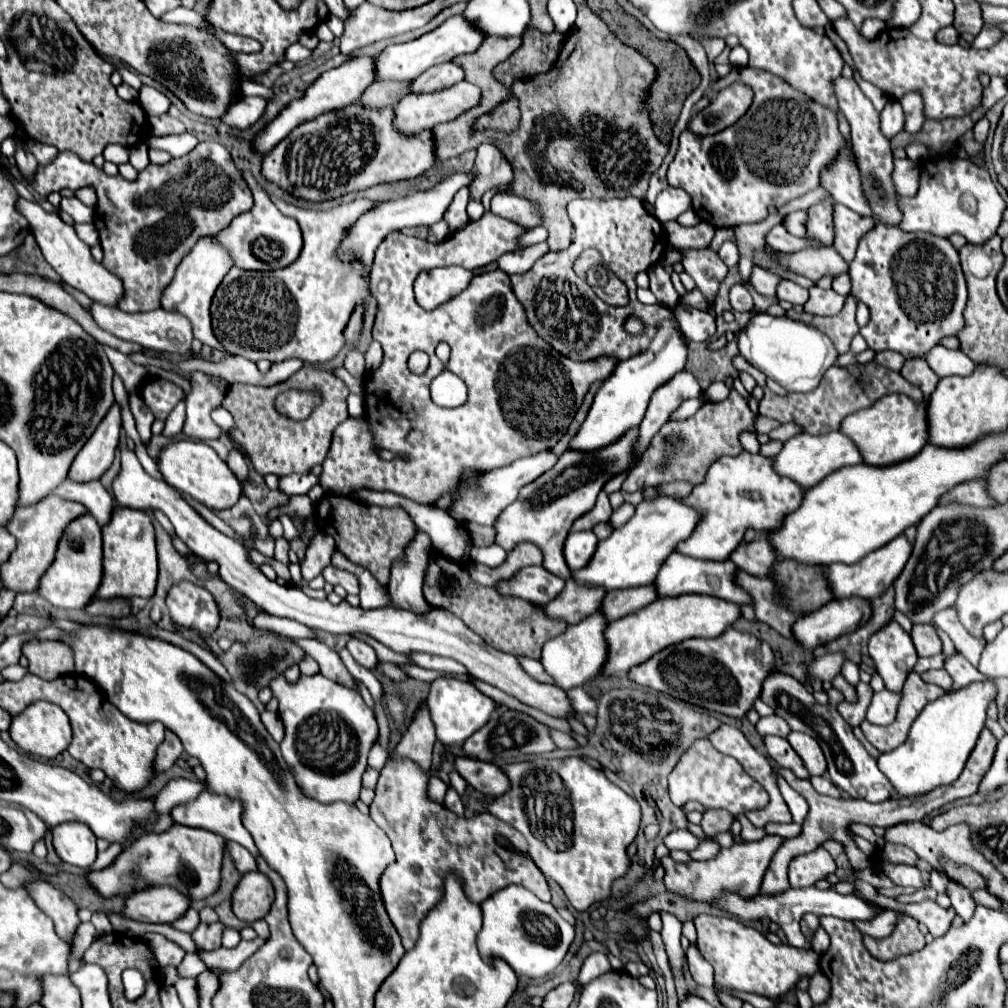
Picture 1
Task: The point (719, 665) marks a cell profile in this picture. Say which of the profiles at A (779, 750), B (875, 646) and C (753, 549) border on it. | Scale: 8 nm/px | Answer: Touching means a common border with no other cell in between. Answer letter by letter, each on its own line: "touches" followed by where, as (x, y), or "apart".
A: apart
B: apart
C: apart

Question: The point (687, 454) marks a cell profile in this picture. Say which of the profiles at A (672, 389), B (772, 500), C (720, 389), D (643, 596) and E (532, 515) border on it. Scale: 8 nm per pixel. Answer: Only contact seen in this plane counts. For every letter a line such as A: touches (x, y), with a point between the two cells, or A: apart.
A: touches (654, 434)
B: touches (713, 463)
C: touches (720, 400)
D: apart
E: touches (636, 464)

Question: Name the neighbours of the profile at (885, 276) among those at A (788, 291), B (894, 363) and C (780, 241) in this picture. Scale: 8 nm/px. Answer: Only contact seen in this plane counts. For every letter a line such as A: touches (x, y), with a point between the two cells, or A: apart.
A: apart
B: touches (893, 350)
C: apart

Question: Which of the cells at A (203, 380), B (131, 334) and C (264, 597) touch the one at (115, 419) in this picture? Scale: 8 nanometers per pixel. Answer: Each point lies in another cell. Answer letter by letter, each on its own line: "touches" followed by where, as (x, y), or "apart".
A: apart
B: apart
C: touches (119, 437)

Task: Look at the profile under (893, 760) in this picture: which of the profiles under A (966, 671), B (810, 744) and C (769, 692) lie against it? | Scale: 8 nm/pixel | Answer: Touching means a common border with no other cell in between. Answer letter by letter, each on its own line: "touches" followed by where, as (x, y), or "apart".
A: touches (968, 686)
B: apart
C: touches (885, 777)

